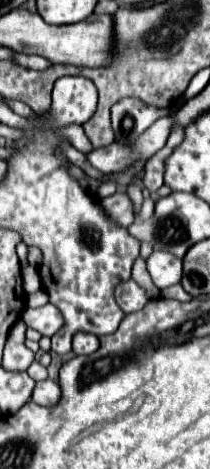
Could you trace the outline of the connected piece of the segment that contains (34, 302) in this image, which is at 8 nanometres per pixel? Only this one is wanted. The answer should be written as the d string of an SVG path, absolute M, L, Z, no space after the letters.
M39 288L37 292L33 292L33 294L27 296L27 306L29 308L39 308L39 306L45 306L47 302L49 302L49 296L45 294L43 288Z

